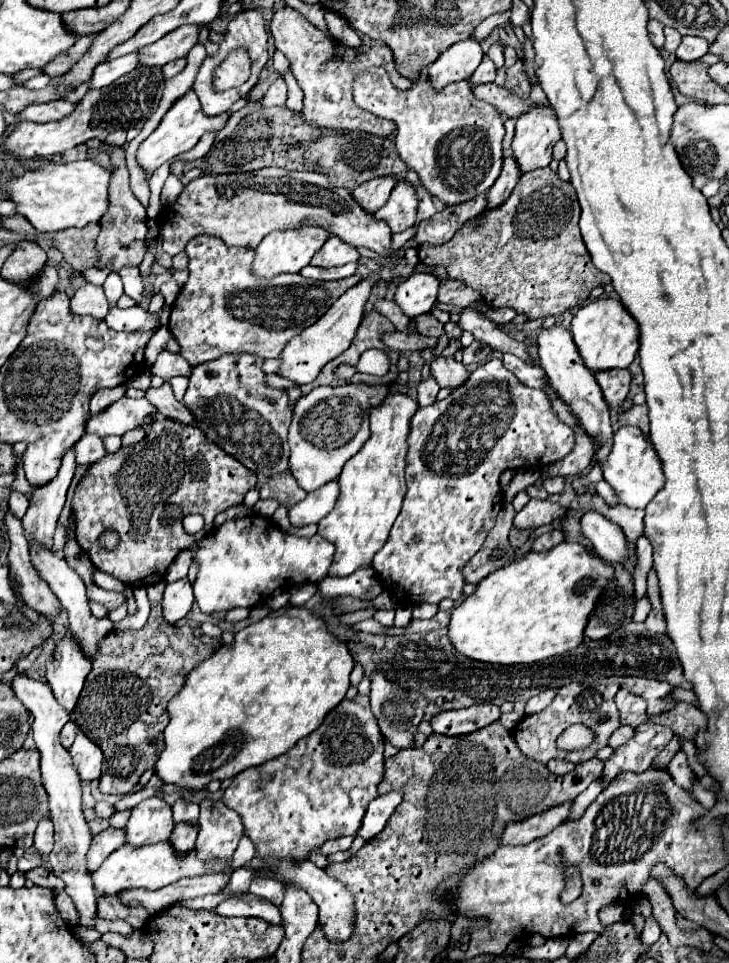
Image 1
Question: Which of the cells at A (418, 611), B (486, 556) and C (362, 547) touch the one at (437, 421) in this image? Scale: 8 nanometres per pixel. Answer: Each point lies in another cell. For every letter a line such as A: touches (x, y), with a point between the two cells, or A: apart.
A: touches (425, 602)
B: touches (482, 544)
C: touches (405, 486)

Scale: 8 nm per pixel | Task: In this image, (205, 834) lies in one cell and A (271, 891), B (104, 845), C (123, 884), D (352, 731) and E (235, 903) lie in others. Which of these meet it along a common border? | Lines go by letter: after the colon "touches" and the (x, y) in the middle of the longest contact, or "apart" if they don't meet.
A: apart
B: apart
C: touches (209, 859)
D: touches (236, 813)
E: apart

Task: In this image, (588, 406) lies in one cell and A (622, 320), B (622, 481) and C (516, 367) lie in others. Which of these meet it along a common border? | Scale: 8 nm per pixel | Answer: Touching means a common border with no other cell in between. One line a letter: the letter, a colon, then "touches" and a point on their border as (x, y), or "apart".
A: touches (579, 354)
B: touches (609, 449)
C: touches (543, 371)

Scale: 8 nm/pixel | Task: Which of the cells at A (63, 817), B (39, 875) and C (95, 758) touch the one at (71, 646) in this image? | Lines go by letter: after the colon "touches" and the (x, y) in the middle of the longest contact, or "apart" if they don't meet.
A: touches (56, 698)
B: apart
C: apart

